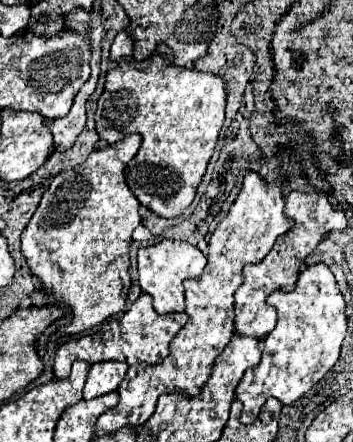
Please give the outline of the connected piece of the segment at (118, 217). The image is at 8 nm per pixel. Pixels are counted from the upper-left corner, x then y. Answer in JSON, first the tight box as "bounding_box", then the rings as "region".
{"bounding_box":[22,133,142,337],"region":[[[138,133],[128,135],[128,137],[120,139],[120,141],[114,143],[114,145],[108,145],[108,147],[104,147],[104,149],[94,149],[82,165],[60,171],[60,173],[50,181],[50,187],[46,189],[46,193],[44,193],[44,197],[42,197],[42,201],[40,201],[36,213],[32,215],[28,227],[22,231],[22,255],[24,255],[24,259],[26,259],[30,271],[42,281],[42,287],[44,287],[44,291],[48,293],[50,299],[54,299],[54,301],[66,305],[66,307],[72,311],[72,321],[70,321],[68,325],[60,327],[60,331],[56,333],[56,337],[88,331],[90,327],[100,325],[100,323],[104,323],[108,317],[120,313],[120,311],[124,309],[124,305],[126,305],[126,297],[128,297],[128,291],[130,291],[130,243],[132,243],[132,233],[134,233],[134,229],[140,225],[140,201],[134,197],[134,193],[132,193],[132,191],[128,189],[128,185],[126,185],[124,167],[126,167],[126,163],[138,153],[140,143],[142,143],[142,137],[140,137]]]}

